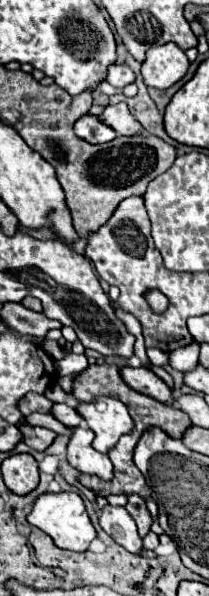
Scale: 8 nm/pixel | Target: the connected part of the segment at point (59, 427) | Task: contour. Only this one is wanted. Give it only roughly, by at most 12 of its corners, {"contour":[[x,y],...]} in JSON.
{"contour":[[30,414],[24,420],[44,426],[56,434],[72,436],[70,426],[58,422],[52,414]]}

